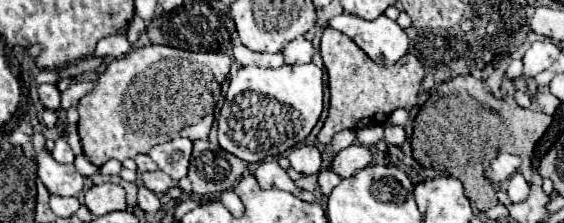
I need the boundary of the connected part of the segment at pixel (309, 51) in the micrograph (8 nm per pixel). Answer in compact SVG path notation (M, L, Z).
M300 37L300 39L294 39L290 41L286 47L284 47L284 59L288 65L298 65L298 63L310 63L312 61L312 55L314 55L314 47L312 47L312 41Z

